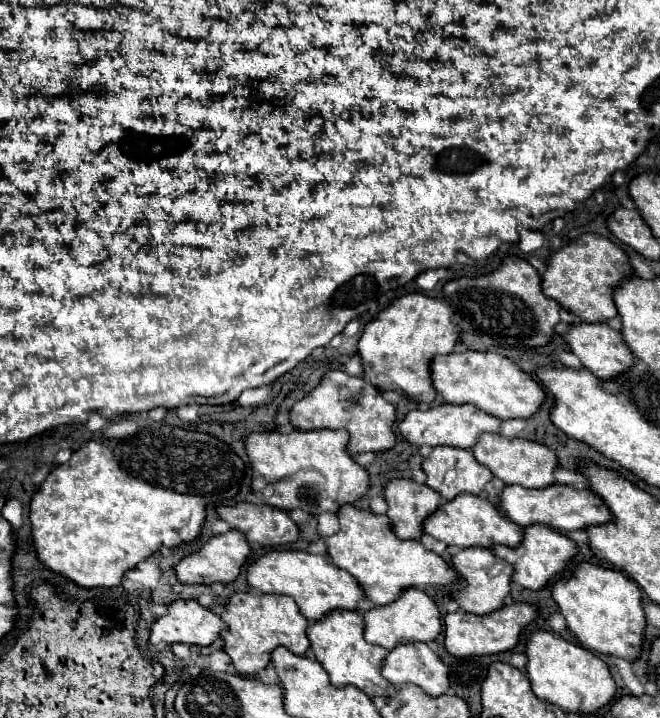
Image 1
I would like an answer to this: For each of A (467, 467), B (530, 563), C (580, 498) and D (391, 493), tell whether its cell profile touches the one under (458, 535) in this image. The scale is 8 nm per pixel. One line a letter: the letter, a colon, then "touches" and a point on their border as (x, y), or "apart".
A: touches (463, 493)
B: touches (509, 545)
C: touches (507, 515)
D: touches (429, 517)

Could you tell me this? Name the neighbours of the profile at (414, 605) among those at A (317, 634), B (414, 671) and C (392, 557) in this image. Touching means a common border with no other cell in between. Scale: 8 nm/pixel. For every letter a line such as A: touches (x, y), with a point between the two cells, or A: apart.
A: touches (368, 641)
B: touches (407, 643)
C: touches (400, 595)

